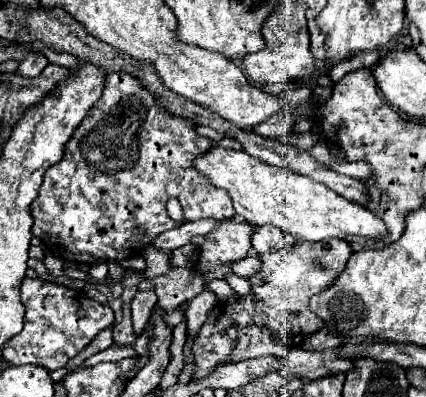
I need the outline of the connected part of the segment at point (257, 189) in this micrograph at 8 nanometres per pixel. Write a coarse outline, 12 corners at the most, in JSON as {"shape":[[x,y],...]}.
{"shape":[[214,146],[194,166],[236,216],[306,242],[386,224],[288,168]]}

